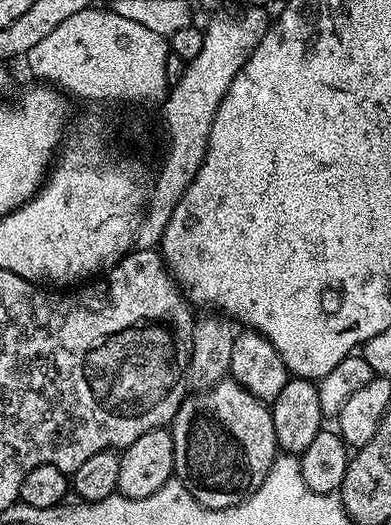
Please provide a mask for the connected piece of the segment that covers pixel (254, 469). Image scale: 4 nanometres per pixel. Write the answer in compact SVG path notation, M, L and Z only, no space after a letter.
M232 378L221 380L200 394L190 395L179 406L171 431L175 442L173 471L176 479L181 480L183 486L187 486L189 493L205 508L230 508L243 502L252 492L259 490L259 486L263 486L279 455L270 405L253 397Z

